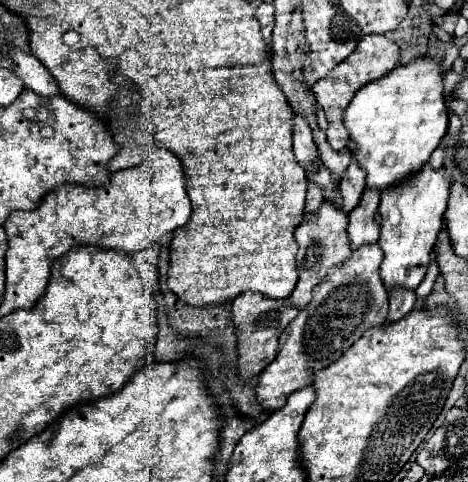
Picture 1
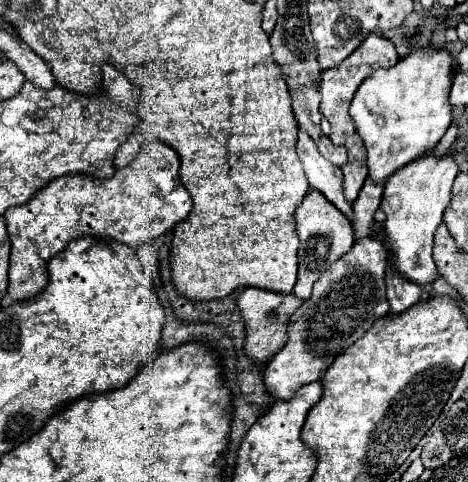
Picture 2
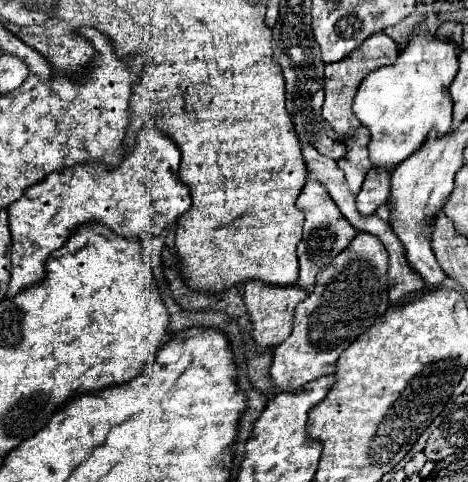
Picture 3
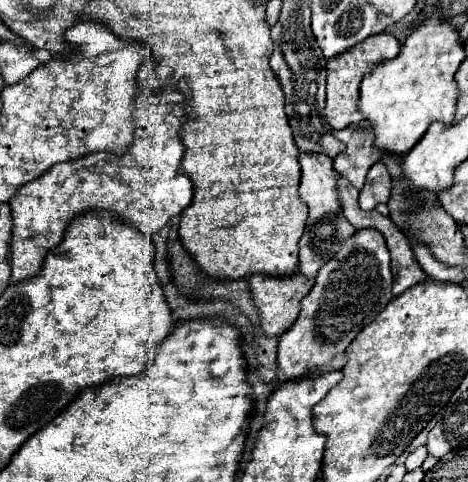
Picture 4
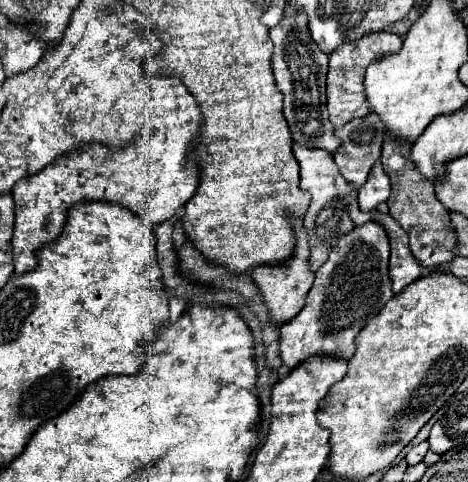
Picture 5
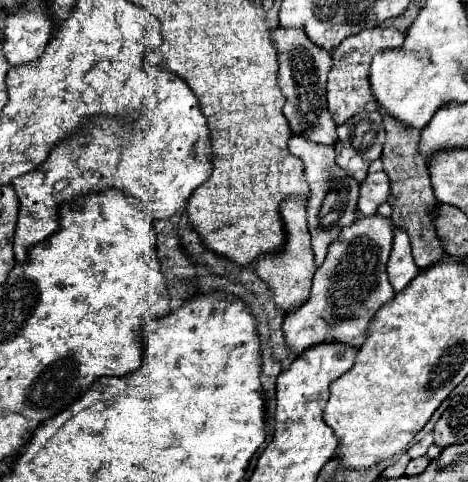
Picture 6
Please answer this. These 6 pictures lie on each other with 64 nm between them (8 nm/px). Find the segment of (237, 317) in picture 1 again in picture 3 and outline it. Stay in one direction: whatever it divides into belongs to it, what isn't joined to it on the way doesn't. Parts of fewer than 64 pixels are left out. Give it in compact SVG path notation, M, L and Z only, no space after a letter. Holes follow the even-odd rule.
M248 282L244 288L244 304L246 310L250 314L252 320L252 338L256 342L256 350L258 352L266 352L272 350L276 344L282 344L292 330L292 318L294 318L294 310L296 306L306 298L308 294L296 286L268 286L262 282Z

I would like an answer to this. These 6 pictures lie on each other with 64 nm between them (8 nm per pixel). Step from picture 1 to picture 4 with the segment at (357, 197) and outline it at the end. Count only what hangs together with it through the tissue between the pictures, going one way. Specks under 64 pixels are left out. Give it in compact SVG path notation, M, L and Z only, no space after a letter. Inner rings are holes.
M362 120L360 124L348 126L340 132L334 130L334 136L346 144L346 150L334 158L334 170L360 190L364 186L364 178L370 166L382 158L380 152L372 146L374 144L372 126L366 120Z

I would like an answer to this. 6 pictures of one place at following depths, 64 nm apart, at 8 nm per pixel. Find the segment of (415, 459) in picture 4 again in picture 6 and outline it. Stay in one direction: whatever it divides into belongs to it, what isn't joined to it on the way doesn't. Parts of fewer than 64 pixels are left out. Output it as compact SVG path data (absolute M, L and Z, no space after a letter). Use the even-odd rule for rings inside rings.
M426 434L420 442L416 442L416 444L412 444L410 448L408 448L408 456L410 456L410 460L412 458L420 458L420 456L424 456L426 452L428 452L428 446L432 444L432 434Z

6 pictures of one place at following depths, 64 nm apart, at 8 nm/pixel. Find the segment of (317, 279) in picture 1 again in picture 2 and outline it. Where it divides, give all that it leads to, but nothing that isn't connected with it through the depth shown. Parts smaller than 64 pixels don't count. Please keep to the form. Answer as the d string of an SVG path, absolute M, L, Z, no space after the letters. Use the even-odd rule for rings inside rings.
M310 188L304 202L296 210L296 232L300 238L298 248L298 282L292 290L294 296L300 300L308 300L312 292L312 284L320 278L322 268L326 270L332 262L336 262L340 256L352 250L354 236L350 220L332 204L328 202L316 188Z

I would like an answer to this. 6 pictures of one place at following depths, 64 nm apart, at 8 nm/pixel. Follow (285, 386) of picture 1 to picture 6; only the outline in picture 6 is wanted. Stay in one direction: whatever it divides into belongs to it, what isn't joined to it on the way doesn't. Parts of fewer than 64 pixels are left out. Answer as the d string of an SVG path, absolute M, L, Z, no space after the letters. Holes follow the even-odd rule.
M374 214L356 220L344 228L334 244L328 248L324 264L314 274L310 298L304 306L284 316L284 338L292 358L318 344L350 344L358 348L372 316L382 304L394 298L392 284L388 282L386 262L392 248L392 220Z

